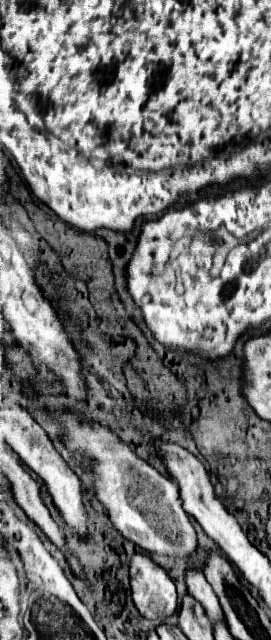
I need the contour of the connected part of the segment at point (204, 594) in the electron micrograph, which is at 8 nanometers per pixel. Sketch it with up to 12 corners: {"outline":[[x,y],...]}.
{"outline":[[202,571],[184,573],[188,593],[212,621],[224,619],[220,603]]}

